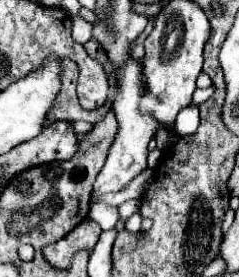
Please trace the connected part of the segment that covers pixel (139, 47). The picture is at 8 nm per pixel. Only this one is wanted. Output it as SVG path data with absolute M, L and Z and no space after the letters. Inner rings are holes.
M149 19L149 25L147 25L145 31L139 35L139 39L135 39L135 41L131 43L131 57L143 57L143 41L145 41L145 37L151 33L151 29L153 29L153 21Z

